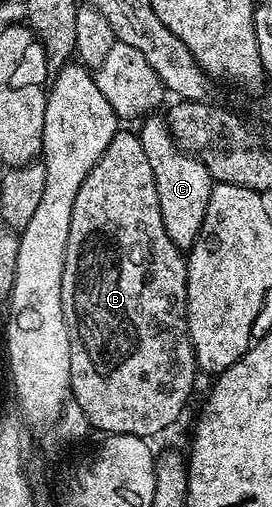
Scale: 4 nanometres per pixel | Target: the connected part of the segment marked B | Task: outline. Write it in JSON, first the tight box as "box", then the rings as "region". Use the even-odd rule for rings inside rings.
{"box":[62,129,196,439],"region":[[[119,129],[118,135],[112,140],[112,144],[108,144],[108,148],[104,148],[104,152],[100,156],[100,160],[92,168],[92,172],[88,172],[88,176],[84,180],[84,184],[80,184],[80,192],[76,192],[76,204],[72,204],[72,224],[68,228],[68,244],[66,245],[66,259],[64,260],[64,272],[62,273],[62,303],[64,304],[64,316],[66,317],[66,327],[70,330],[70,392],[73,401],[80,407],[86,416],[87,423],[91,427],[94,426],[98,430],[103,430],[103,435],[127,434],[128,436],[136,436],[137,438],[153,439],[153,434],[158,434],[161,430],[166,430],[178,417],[182,414],[182,409],[186,406],[186,397],[190,394],[190,389],[194,386],[194,374],[196,375],[196,363],[194,361],[194,345],[190,339],[190,329],[188,328],[188,320],[186,319],[186,297],[188,296],[188,280],[186,279],[186,263],[187,255],[178,249],[176,244],[172,244],[172,240],[168,236],[168,232],[164,228],[164,216],[160,214],[160,196],[156,188],[156,176],[152,176],[152,164],[148,160],[148,156],[144,156],[144,144],[139,140],[137,133],[132,129]]]}

